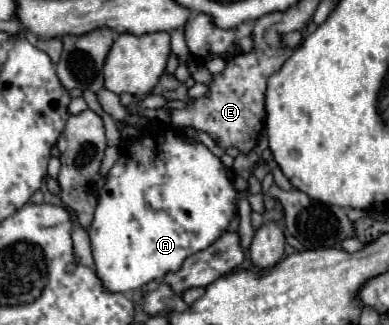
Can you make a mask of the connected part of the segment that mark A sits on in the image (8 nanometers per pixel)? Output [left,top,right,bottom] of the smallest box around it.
[89,126,237,294]

